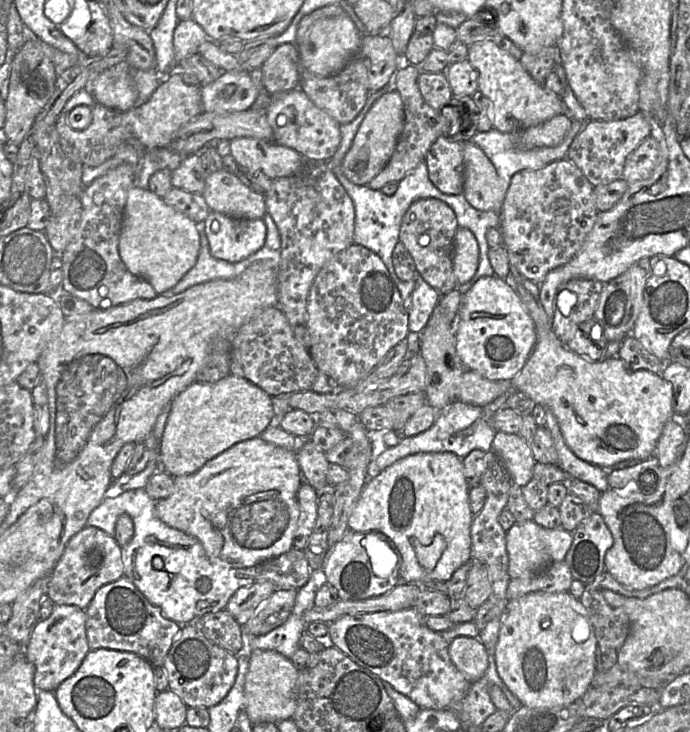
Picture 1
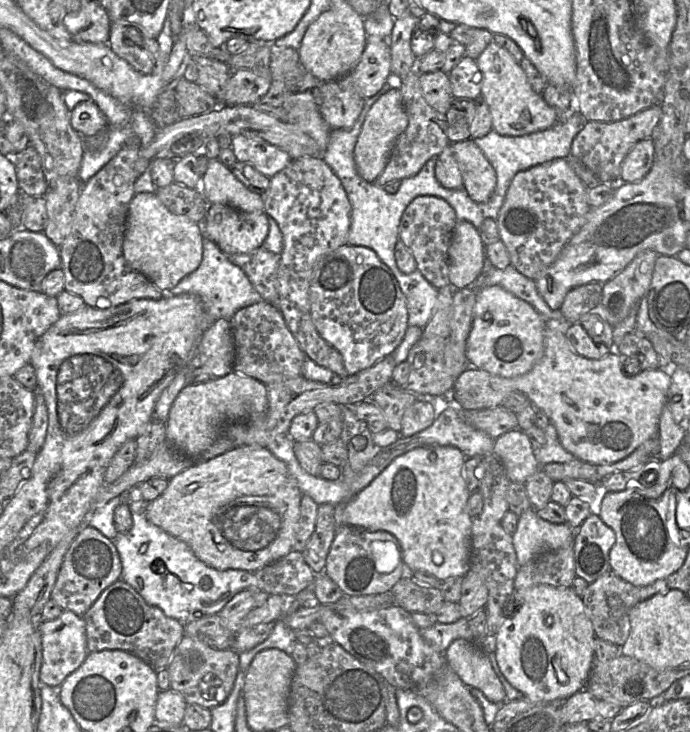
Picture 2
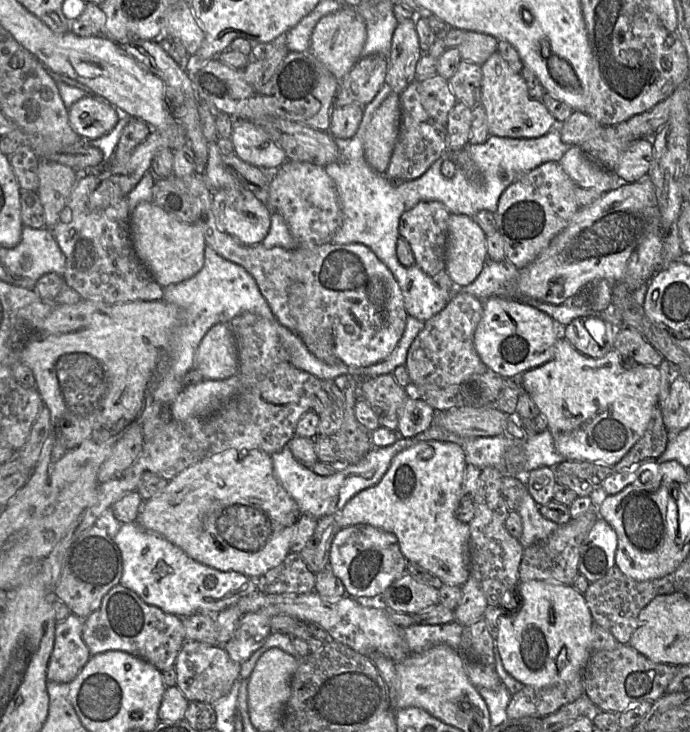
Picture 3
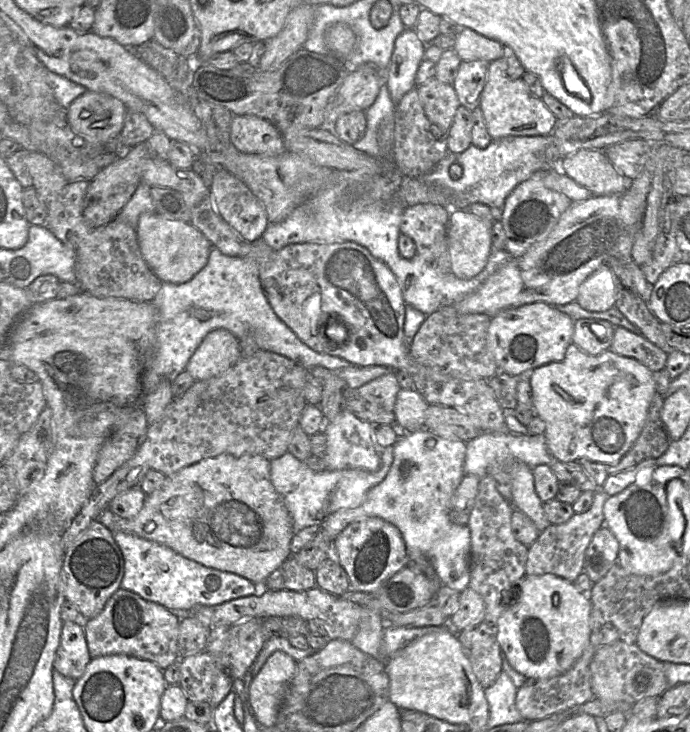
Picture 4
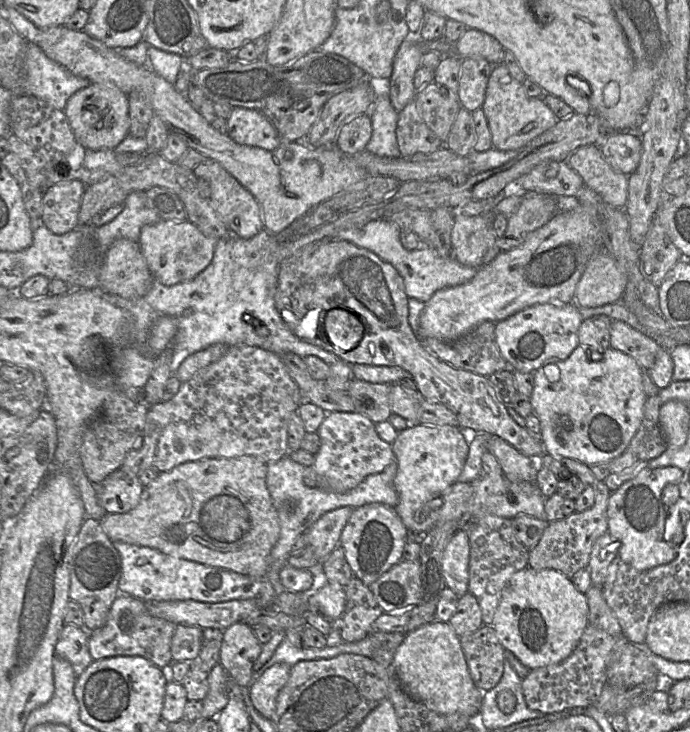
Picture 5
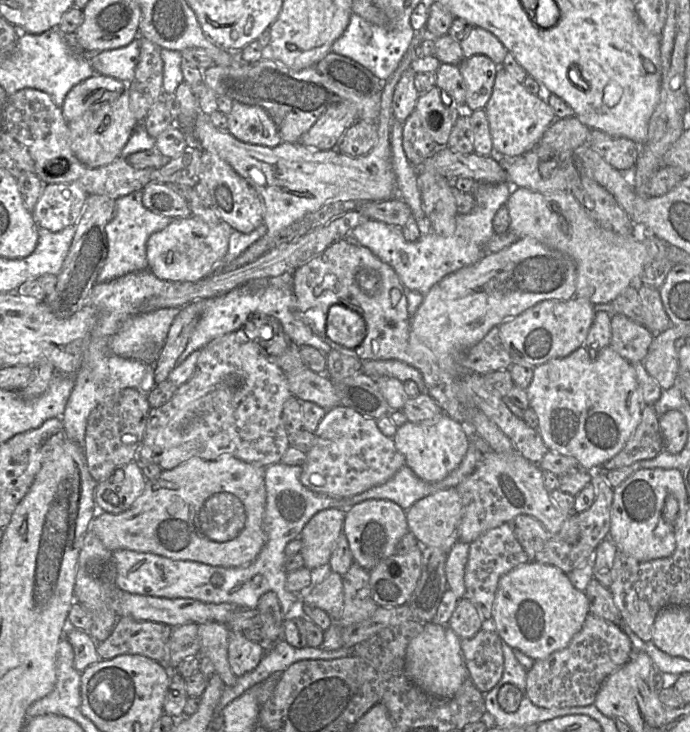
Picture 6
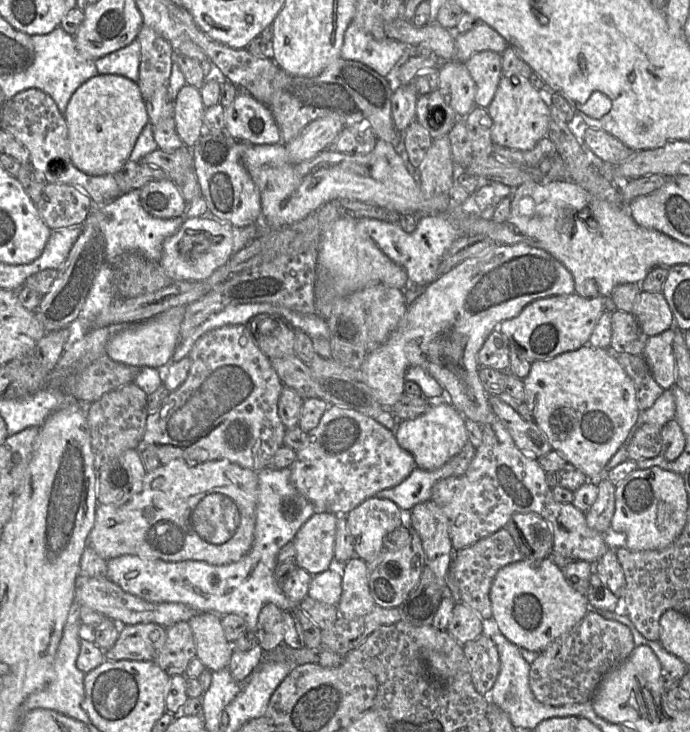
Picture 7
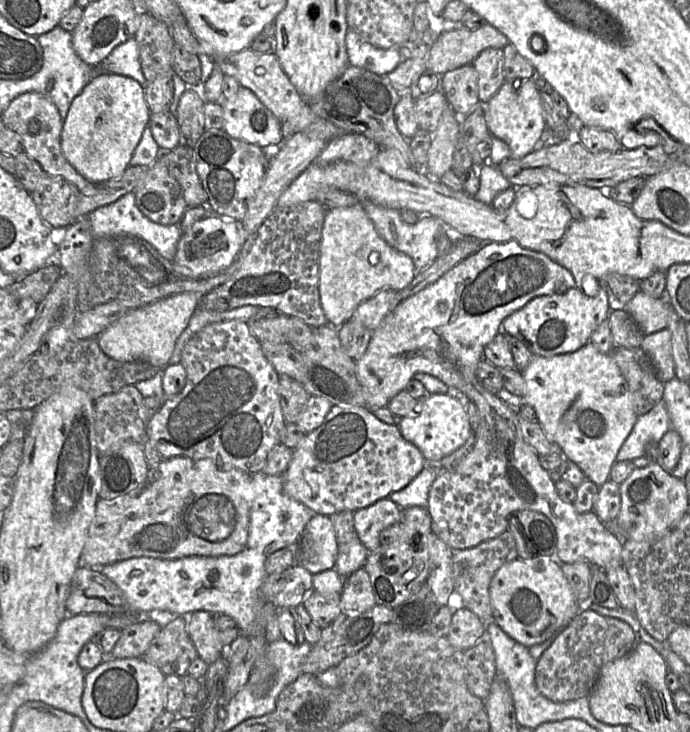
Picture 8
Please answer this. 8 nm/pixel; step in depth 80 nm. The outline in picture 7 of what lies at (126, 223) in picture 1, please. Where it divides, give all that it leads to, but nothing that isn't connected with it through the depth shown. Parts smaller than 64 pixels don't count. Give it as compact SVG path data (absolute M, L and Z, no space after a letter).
M203 216L184 218L177 232L163 242L159 261L173 282L202 281L225 265L233 252L233 226L217 219Z

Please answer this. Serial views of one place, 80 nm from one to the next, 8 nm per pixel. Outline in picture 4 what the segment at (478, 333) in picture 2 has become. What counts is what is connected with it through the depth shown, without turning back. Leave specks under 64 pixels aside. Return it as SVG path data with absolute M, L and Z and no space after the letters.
M534 302L508 308L491 317L487 335L487 347L499 371L513 376L529 372L534 368L564 359L567 347L572 343L574 320L566 313L545 302Z

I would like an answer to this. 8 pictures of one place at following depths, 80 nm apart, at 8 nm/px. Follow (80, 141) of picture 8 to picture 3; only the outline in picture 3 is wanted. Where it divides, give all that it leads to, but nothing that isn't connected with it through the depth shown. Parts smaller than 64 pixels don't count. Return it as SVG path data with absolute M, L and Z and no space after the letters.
M88 94L68 110L73 130L85 140L97 139L113 129L121 112L101 97Z

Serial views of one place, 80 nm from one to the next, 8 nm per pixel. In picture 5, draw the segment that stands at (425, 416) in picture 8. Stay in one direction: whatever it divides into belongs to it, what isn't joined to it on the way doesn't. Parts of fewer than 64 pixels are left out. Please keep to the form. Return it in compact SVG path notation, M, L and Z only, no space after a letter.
M409 424L391 444L398 464L394 488L398 495L395 512L413 537L422 537L437 523L435 511L423 522L416 522L414 514L425 503L442 495L457 482L469 453L464 430L459 426Z

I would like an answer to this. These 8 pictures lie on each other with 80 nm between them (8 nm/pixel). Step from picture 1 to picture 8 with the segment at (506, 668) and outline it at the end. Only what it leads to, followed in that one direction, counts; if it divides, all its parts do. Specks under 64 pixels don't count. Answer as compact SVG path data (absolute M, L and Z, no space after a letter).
M520 557L505 563L490 581L490 602L494 622L512 639L531 647L564 629L580 612L577 600L555 557Z

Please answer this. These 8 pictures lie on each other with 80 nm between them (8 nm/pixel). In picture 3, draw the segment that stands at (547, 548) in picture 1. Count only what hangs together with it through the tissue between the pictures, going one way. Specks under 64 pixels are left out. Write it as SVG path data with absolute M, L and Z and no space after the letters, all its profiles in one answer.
M525 490L517 510L523 526L522 534L518 540L524 549L546 539L559 527L557 523L543 517L539 507L528 490Z

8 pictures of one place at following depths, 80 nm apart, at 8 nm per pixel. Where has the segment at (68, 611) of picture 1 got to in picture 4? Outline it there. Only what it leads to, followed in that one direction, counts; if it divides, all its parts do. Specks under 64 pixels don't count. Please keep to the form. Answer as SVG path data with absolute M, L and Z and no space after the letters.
M63 622L53 669L66 677L77 680L83 675L91 659L83 622Z

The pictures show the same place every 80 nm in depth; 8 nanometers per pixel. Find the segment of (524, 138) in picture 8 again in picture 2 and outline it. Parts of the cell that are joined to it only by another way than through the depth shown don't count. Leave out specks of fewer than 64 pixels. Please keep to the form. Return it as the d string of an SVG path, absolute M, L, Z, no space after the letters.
M491 41L475 61L481 72L481 95L489 107L492 129L498 134L528 135L549 129L560 120L558 112L533 91L520 64L507 50Z

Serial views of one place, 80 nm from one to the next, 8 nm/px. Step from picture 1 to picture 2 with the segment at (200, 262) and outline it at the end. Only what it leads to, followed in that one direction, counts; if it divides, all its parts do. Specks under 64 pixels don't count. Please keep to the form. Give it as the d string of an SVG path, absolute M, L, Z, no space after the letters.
M204 219L197 224L201 227L203 235L201 263L196 270L184 277L165 295L196 295L202 303L205 314L205 329L208 329L215 321L219 319L230 320L238 310L256 304L262 301L262 298L254 289L243 270L229 261L219 247L208 236L205 236Z

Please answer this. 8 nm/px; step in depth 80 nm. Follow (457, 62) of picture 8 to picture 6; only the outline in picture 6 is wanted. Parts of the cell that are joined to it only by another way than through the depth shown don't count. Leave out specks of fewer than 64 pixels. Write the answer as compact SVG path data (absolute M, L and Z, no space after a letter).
M473 27L459 44L465 59L474 55L484 55L498 66L501 66L507 54L502 43L492 33L480 27Z

